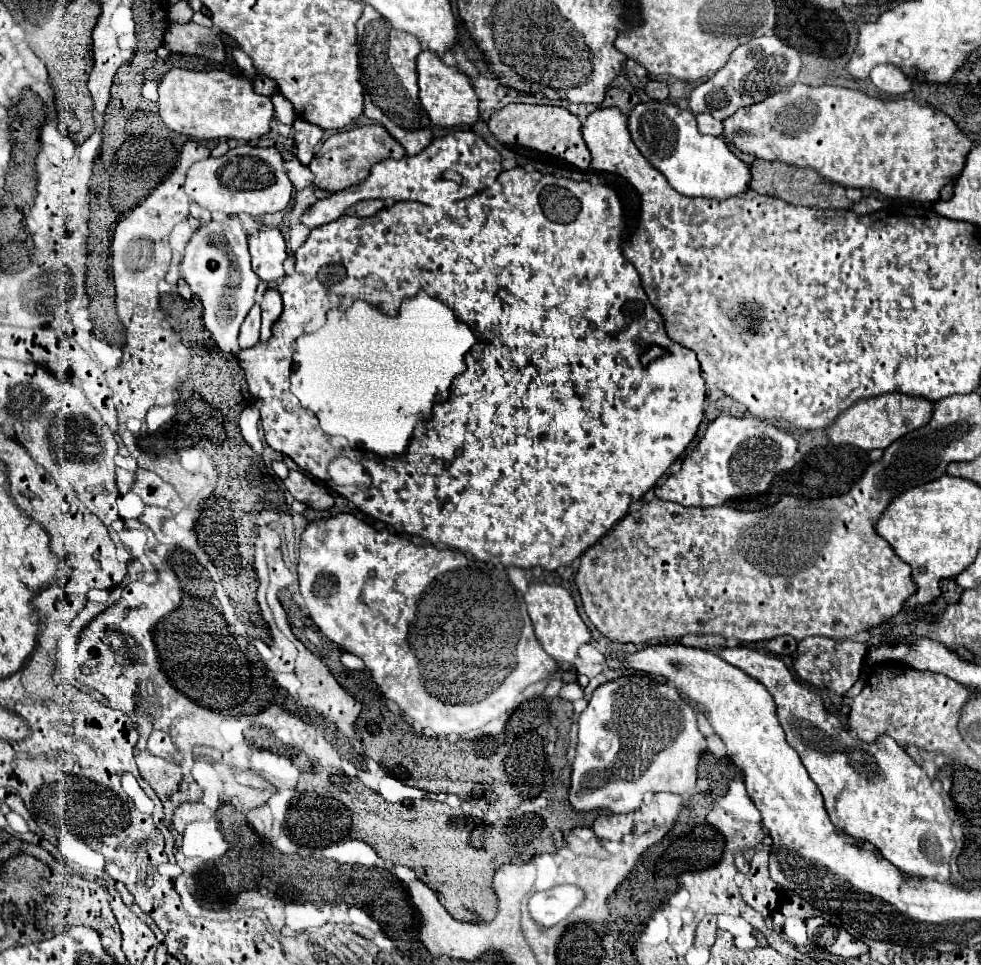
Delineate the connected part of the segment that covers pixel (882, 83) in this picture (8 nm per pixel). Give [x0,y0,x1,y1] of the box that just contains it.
[871,64,911,96]

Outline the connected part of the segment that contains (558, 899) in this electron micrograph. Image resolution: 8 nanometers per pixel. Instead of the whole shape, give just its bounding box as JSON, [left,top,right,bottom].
[529,886,583,928]

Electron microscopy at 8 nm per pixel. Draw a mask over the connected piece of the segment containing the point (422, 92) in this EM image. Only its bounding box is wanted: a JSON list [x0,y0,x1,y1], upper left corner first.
[417,50,479,128]

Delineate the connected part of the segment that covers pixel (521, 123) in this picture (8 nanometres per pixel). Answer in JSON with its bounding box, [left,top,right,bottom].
[489,104,591,170]

